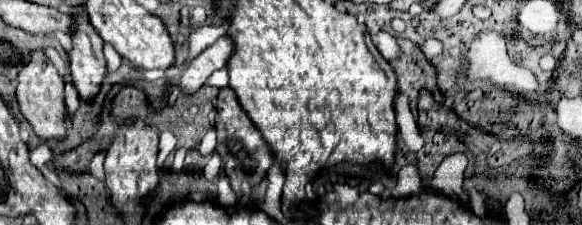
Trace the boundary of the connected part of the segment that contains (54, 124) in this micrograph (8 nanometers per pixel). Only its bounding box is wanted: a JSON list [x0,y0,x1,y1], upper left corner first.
[17,52,67,140]

